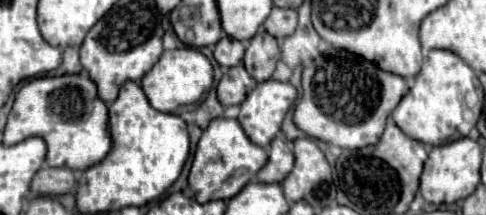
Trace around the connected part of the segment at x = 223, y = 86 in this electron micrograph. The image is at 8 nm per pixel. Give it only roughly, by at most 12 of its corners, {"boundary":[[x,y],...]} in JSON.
{"boundary":[[242,64],[218,84],[222,106],[240,106],[254,82]]}

